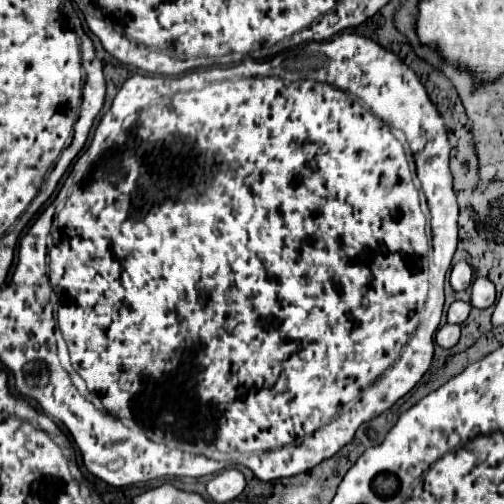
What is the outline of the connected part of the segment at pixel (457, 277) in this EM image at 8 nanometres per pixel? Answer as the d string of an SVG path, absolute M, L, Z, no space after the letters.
M465 261L455 263L453 269L451 269L451 275L449 275L451 287L455 291L463 291L463 289L467 289L471 285L471 277L473 277L473 271L471 271L471 267Z

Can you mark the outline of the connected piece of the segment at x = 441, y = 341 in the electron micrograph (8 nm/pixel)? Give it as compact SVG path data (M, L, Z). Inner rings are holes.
M443 325L439 331L437 331L437 345L441 345L443 349L451 349L453 345L457 345L459 341L459 335L461 335L461 325Z

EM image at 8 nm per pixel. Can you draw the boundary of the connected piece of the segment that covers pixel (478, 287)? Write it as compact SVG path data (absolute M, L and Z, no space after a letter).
M477 277L473 283L471 305L477 309L487 309L493 303L495 303L495 285L485 277Z

